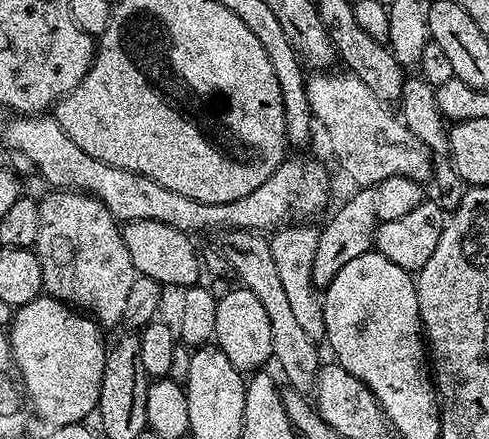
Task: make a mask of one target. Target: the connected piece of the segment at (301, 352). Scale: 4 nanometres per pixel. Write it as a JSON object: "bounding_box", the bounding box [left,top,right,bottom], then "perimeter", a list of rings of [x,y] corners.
{"bounding_box":[220,231,320,393],"perimeter":[[[223,231],[221,232],[220,249],[224,257],[228,257],[230,270],[245,290],[256,293],[256,301],[264,305],[264,313],[268,313],[268,321],[272,321],[272,359],[282,370],[285,382],[295,390],[310,393],[315,390],[320,362],[318,363],[319,344],[296,321],[292,313],[292,305],[284,294],[284,284],[280,282],[280,273],[276,270],[276,261],[272,261],[270,239],[256,231]]]}

